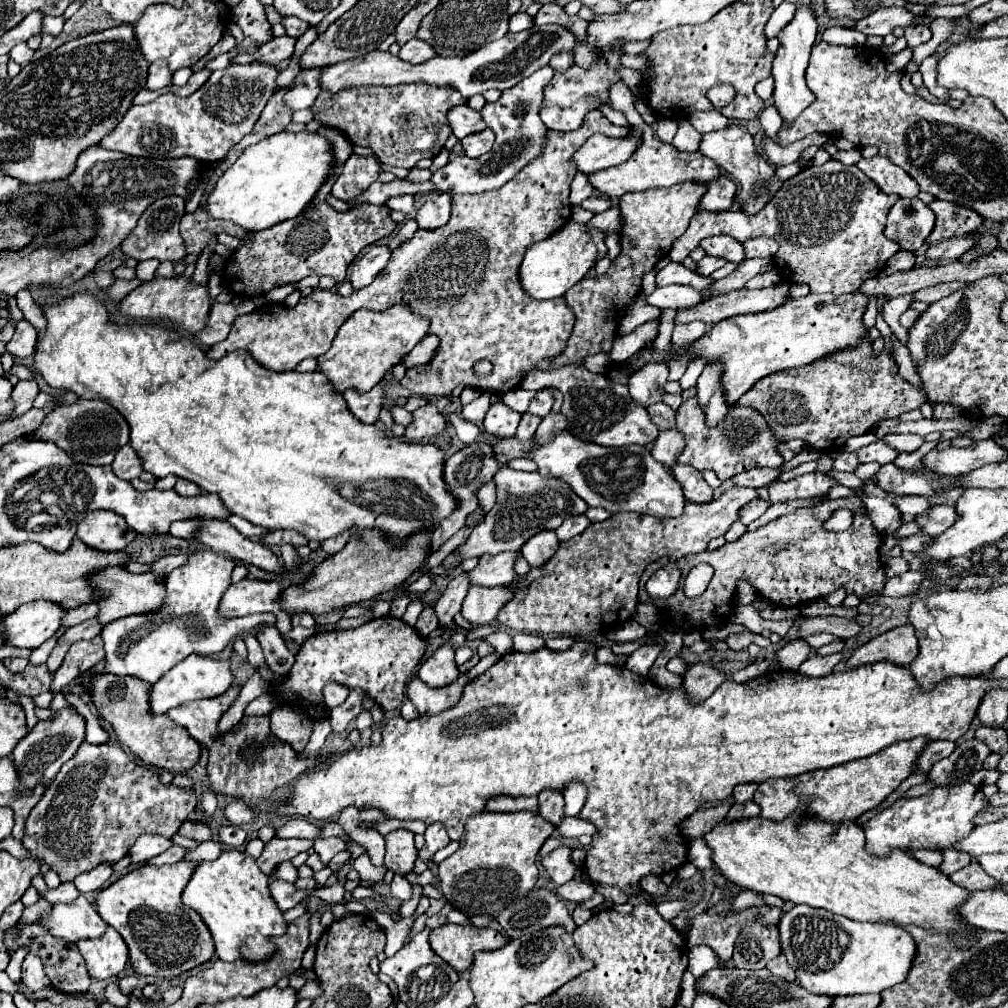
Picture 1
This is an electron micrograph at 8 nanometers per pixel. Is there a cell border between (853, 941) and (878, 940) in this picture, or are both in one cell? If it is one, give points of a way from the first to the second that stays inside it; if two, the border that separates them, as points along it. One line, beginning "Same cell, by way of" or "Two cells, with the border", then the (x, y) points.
Same cell, by way of (867, 947)

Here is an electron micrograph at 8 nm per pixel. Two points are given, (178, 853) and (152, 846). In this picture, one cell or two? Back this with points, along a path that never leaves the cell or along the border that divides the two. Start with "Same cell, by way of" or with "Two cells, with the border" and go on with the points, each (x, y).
Two cells, with the border (147, 863), (154, 857), (157, 857), (158, 855), (164, 853), (164, 851), (167, 851), (170, 847), (172, 847), (173, 844)

